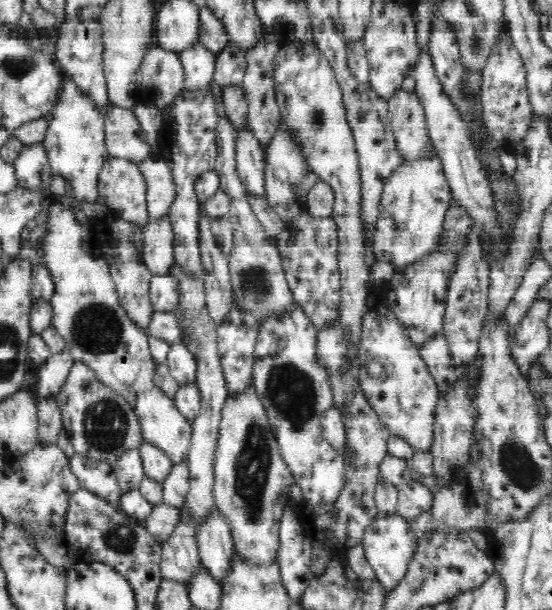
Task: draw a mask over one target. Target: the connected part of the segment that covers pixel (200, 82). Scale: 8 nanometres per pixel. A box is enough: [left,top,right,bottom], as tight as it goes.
[179,43,216,90]

